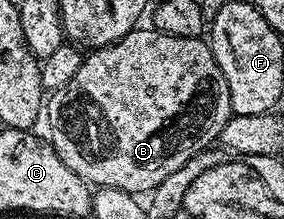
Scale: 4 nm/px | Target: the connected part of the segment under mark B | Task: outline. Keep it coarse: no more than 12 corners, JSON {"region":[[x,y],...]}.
{"region":[[135,27],[48,94],[90,186],[149,195],[234,114],[208,40]]}

